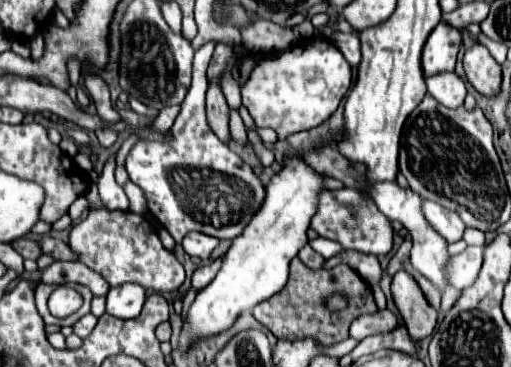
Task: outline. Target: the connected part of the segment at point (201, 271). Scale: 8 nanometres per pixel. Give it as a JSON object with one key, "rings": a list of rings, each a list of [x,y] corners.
{"rings":[[[217,259],[217,261],[211,261],[211,263],[197,267],[197,271],[193,273],[193,287],[203,289],[205,285],[209,285],[215,279],[217,271],[221,269],[221,263],[223,263],[223,259]]]}

